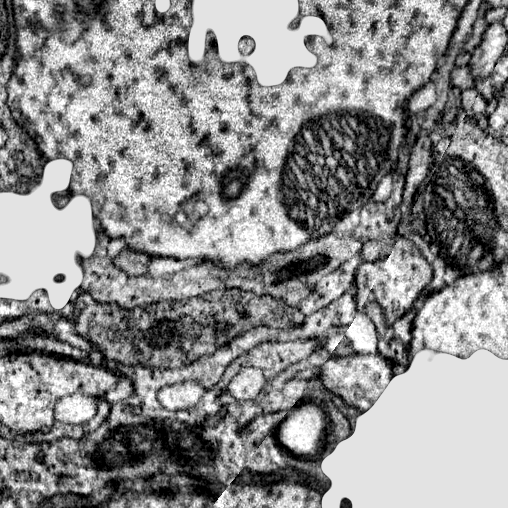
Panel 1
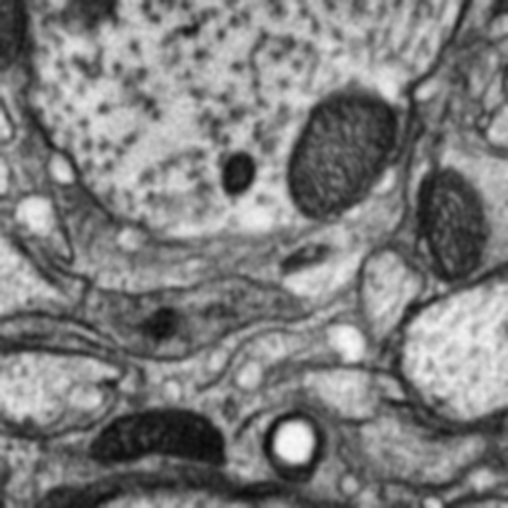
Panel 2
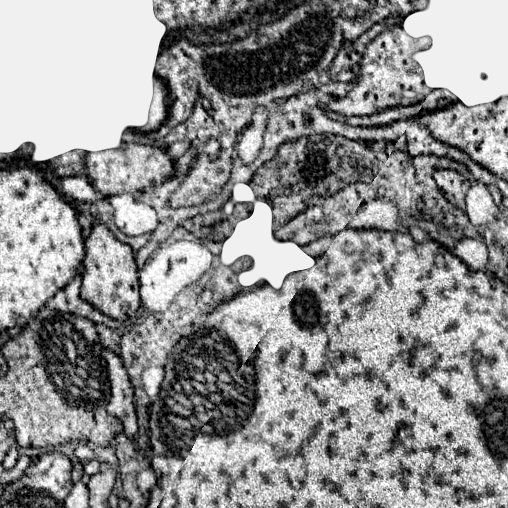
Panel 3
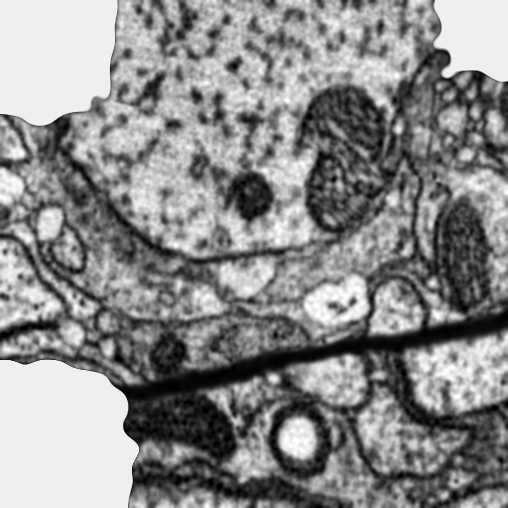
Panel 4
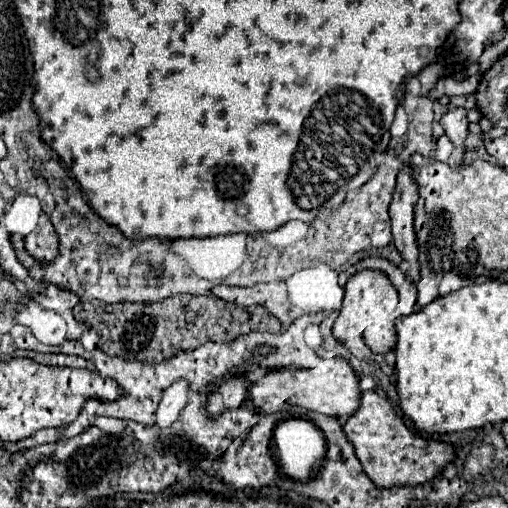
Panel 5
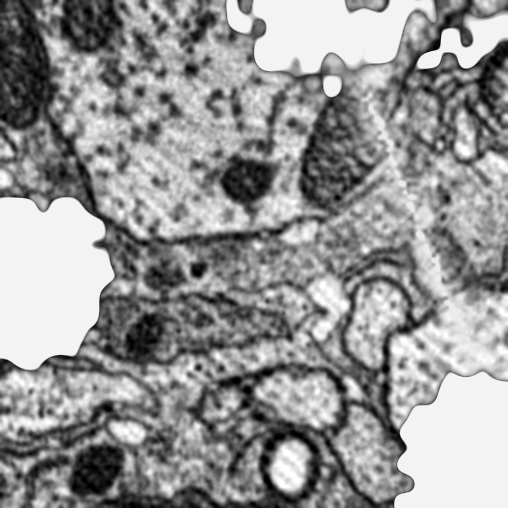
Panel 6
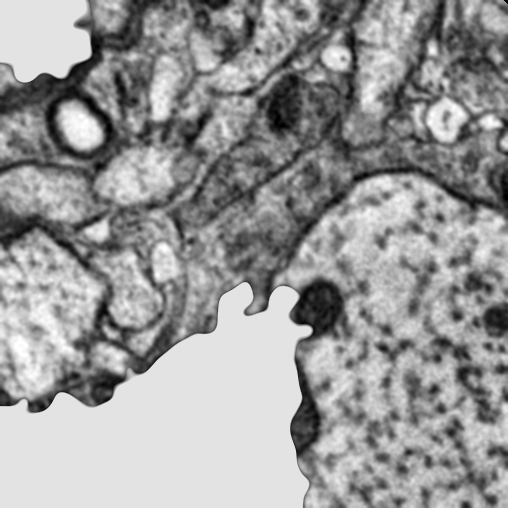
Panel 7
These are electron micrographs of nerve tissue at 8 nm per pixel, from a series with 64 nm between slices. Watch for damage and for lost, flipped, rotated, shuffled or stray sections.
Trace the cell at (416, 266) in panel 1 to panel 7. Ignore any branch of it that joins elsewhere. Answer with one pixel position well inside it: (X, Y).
(135, 300)

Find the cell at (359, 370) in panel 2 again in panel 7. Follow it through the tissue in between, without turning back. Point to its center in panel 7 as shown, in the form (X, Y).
(149, 173)

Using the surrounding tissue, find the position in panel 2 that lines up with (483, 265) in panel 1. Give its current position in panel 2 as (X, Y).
(476, 275)

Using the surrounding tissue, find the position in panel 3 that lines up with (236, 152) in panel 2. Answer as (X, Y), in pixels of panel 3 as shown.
(315, 330)

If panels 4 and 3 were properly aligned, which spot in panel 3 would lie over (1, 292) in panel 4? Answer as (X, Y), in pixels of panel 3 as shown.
(501, 121)

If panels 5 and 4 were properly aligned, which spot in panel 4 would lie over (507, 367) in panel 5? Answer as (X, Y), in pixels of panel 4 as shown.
(506, 352)

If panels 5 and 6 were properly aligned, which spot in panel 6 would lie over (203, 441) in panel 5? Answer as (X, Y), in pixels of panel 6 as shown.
(215, 441)

